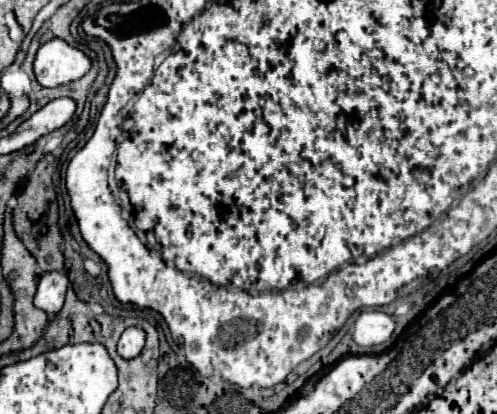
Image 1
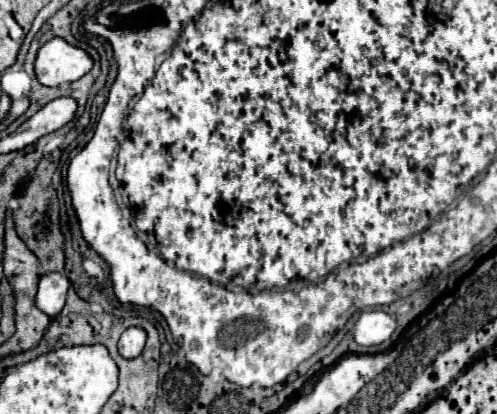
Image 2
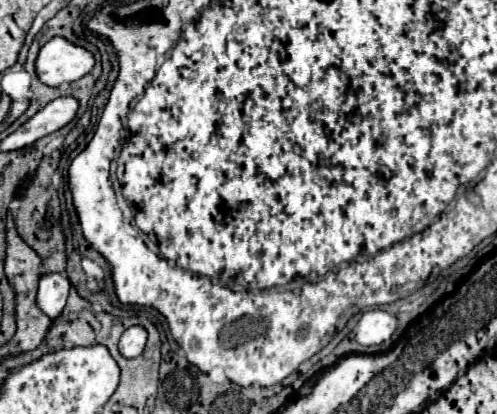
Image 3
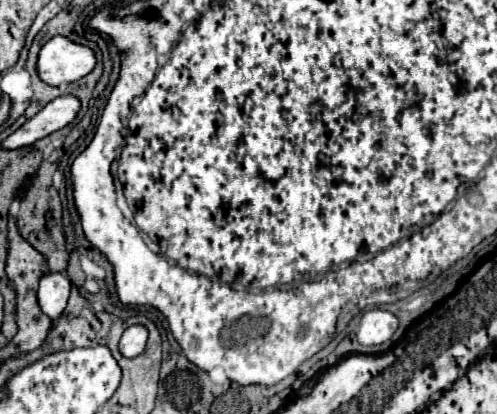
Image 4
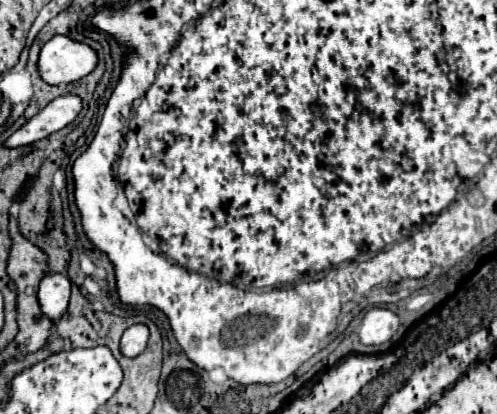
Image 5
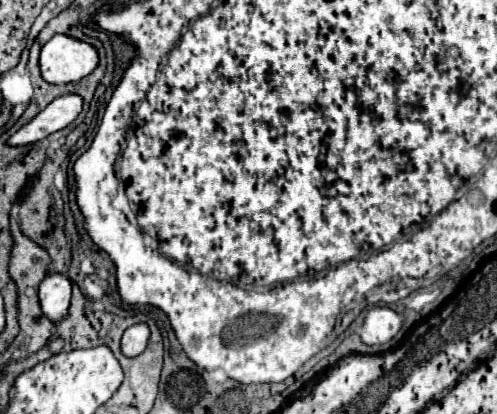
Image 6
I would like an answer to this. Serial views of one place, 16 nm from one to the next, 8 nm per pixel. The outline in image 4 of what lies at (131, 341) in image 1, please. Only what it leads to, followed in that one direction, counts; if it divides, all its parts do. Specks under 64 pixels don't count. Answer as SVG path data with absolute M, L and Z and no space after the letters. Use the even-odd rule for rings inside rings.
M142 324L130 326L130 328L122 334L120 352L122 352L122 356L134 358L134 356L138 356L140 352L144 352L146 342L148 342L148 328L142 326Z

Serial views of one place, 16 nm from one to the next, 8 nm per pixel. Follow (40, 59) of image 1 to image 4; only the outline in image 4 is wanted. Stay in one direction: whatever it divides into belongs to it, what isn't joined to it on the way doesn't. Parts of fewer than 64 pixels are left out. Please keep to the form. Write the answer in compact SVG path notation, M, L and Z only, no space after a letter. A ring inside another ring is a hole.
M54 36L48 40L38 56L38 74L50 86L70 84L96 66L96 54L84 46L68 40L66 36Z

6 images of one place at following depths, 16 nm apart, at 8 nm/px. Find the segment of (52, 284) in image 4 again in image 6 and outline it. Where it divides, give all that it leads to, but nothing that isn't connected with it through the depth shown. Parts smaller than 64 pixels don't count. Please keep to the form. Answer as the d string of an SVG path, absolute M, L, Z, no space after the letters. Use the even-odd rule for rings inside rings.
M48 274L40 284L40 306L52 322L60 322L68 316L70 296L72 284L64 274Z

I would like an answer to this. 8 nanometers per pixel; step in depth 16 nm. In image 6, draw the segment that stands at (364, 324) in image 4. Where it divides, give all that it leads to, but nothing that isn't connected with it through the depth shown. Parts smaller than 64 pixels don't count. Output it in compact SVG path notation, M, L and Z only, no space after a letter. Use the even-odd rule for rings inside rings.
M376 306L366 314L364 326L362 326L362 342L366 344L384 344L390 342L402 328L404 318L388 308L388 306Z

